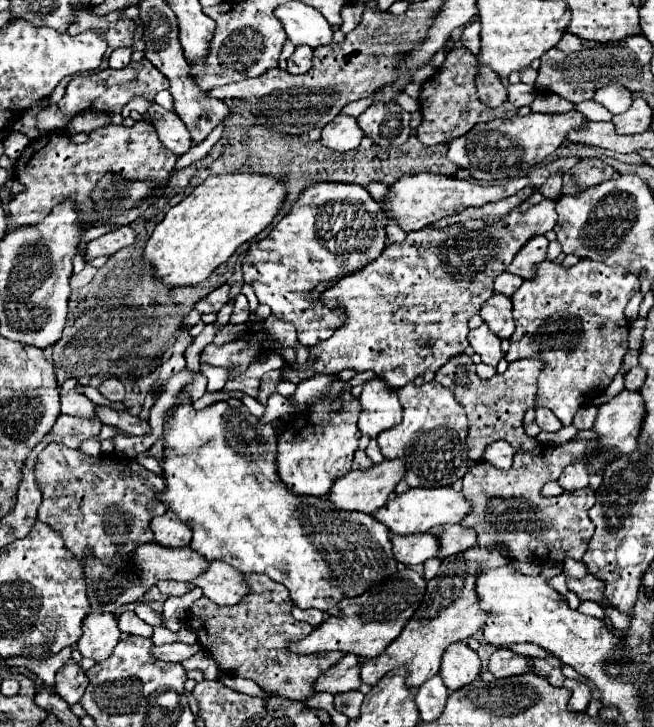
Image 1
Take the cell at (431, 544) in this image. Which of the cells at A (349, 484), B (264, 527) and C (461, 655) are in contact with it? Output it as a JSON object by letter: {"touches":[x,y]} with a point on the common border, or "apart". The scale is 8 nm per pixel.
{"A":"apart","B":{"touches":[392,548]},"C":"apart"}

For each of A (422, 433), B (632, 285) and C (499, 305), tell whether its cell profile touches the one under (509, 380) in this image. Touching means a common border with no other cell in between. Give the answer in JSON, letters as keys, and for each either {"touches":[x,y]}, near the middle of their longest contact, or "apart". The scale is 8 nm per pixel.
{"A":{"touches":[467,446]},"B":{"touches":[538,374]},"C":"apart"}

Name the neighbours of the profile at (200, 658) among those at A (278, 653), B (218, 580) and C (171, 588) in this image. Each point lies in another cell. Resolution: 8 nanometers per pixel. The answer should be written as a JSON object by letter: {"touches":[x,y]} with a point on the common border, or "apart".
{"A":{"touches":[213,658]},"B":"apart","C":"apart"}

